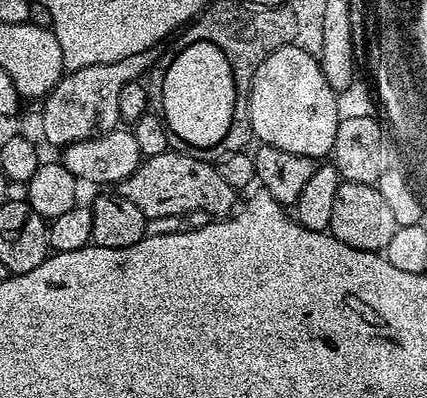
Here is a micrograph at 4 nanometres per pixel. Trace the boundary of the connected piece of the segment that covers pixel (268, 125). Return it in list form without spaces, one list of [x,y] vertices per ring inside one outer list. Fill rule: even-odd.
[[[300,45],[282,47],[277,53],[269,53],[261,65],[257,65],[257,73],[251,82],[249,97],[249,113],[253,121],[253,136],[260,144],[277,149],[285,149],[285,153],[301,153],[316,161],[330,156],[333,141],[337,137],[337,125],[341,118],[337,93],[325,81],[325,73],[319,67],[319,60]]]

